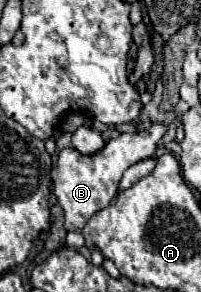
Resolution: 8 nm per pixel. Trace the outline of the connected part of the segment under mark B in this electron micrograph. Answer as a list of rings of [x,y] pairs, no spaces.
[[[153,123],[149,129],[139,133],[121,133],[117,139],[107,141],[105,147],[93,155],[81,155],[73,147],[61,149],[57,155],[57,165],[51,169],[51,179],[53,193],[65,211],[65,229],[81,231],[97,211],[107,207],[117,195],[117,187],[125,169],[141,159],[153,157],[157,143],[165,135],[165,131],[167,129],[163,123]]]

